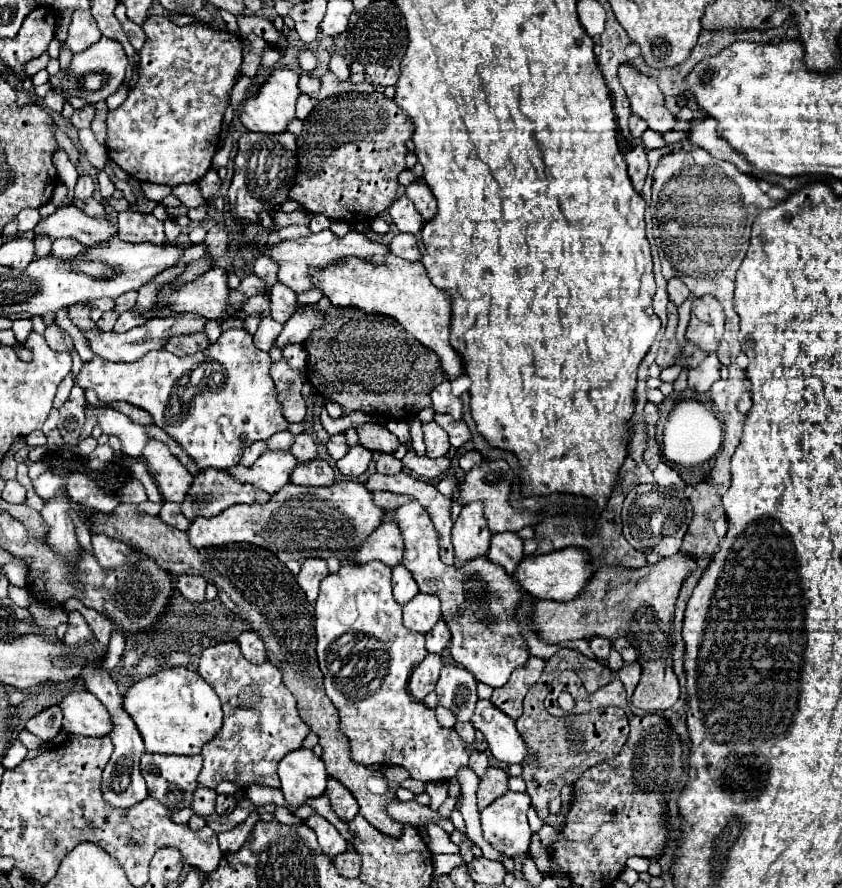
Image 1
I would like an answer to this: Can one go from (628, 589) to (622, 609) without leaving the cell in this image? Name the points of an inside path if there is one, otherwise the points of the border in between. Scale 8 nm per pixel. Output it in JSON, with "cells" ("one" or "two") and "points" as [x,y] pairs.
{"cells":"one","points":[[626,598]]}

